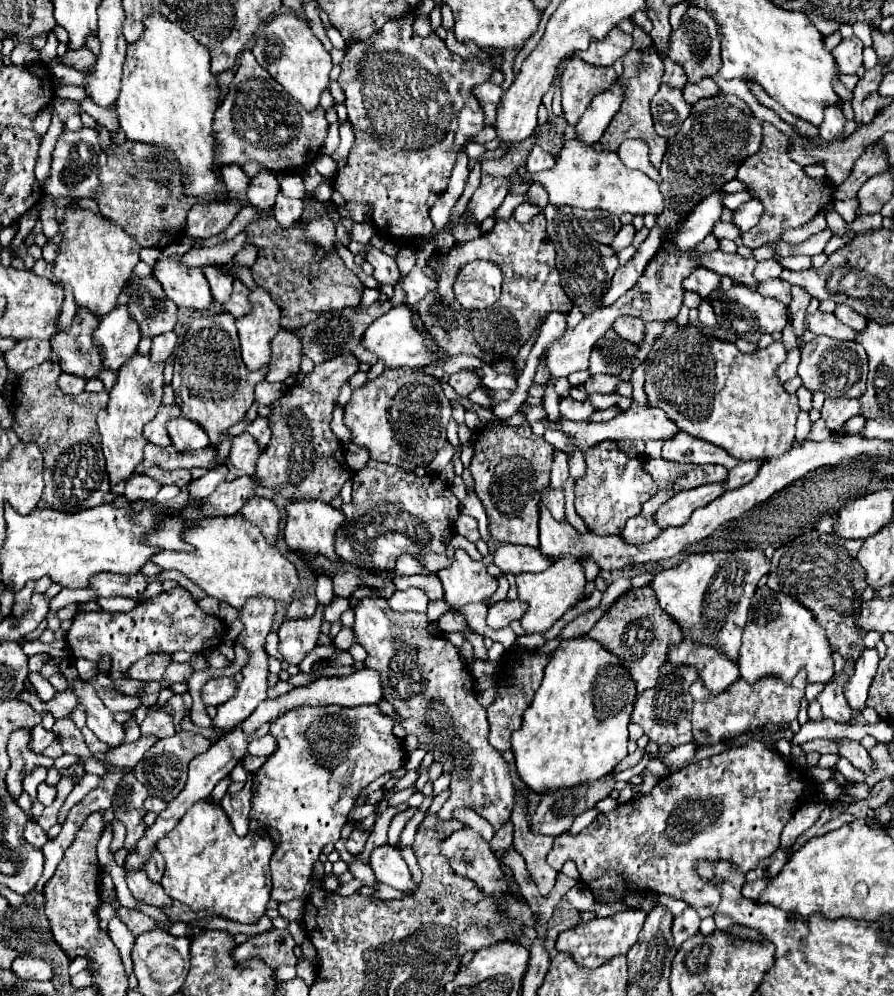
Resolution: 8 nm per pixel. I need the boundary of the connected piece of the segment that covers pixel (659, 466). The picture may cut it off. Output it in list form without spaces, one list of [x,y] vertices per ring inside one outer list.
[[[648,460],[646,470],[652,474],[654,482],[658,482],[658,488],[668,488],[674,492],[690,490],[702,484],[722,482],[728,478],[728,470],[718,464],[684,464],[676,466],[676,462],[664,462]]]

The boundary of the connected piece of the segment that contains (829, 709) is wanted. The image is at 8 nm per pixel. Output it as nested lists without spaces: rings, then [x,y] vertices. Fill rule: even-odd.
[[[846,662],[844,670],[840,674],[834,674],[834,678],[828,684],[824,684],[824,690],[818,694],[816,700],[822,706],[824,718],[830,718],[834,722],[848,722],[852,718],[852,710],[842,692],[850,672],[852,672],[852,662]]]

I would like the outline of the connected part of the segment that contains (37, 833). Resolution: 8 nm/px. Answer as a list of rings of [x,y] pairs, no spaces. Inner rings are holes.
[[[30,820],[28,824],[26,824],[26,830],[24,830],[24,838],[32,844],[32,846],[36,846],[36,848],[42,848],[46,842],[48,842],[48,836],[46,836],[46,832],[34,822],[34,820]]]

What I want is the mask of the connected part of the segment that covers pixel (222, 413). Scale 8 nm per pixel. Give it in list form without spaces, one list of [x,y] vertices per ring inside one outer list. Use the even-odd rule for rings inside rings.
[[[226,312],[194,318],[172,352],[172,364],[172,388],[176,394],[176,406],[182,410],[182,416],[170,420],[166,428],[176,450],[198,450],[206,448],[210,442],[218,442],[224,430],[244,418],[254,400],[254,386],[266,378],[264,368],[256,372],[246,370],[240,358],[240,342],[234,326],[234,316]]]

